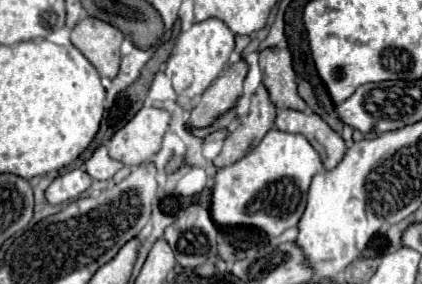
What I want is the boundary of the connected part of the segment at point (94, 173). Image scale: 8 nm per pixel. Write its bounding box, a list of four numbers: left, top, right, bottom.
[85,147,123,179]

